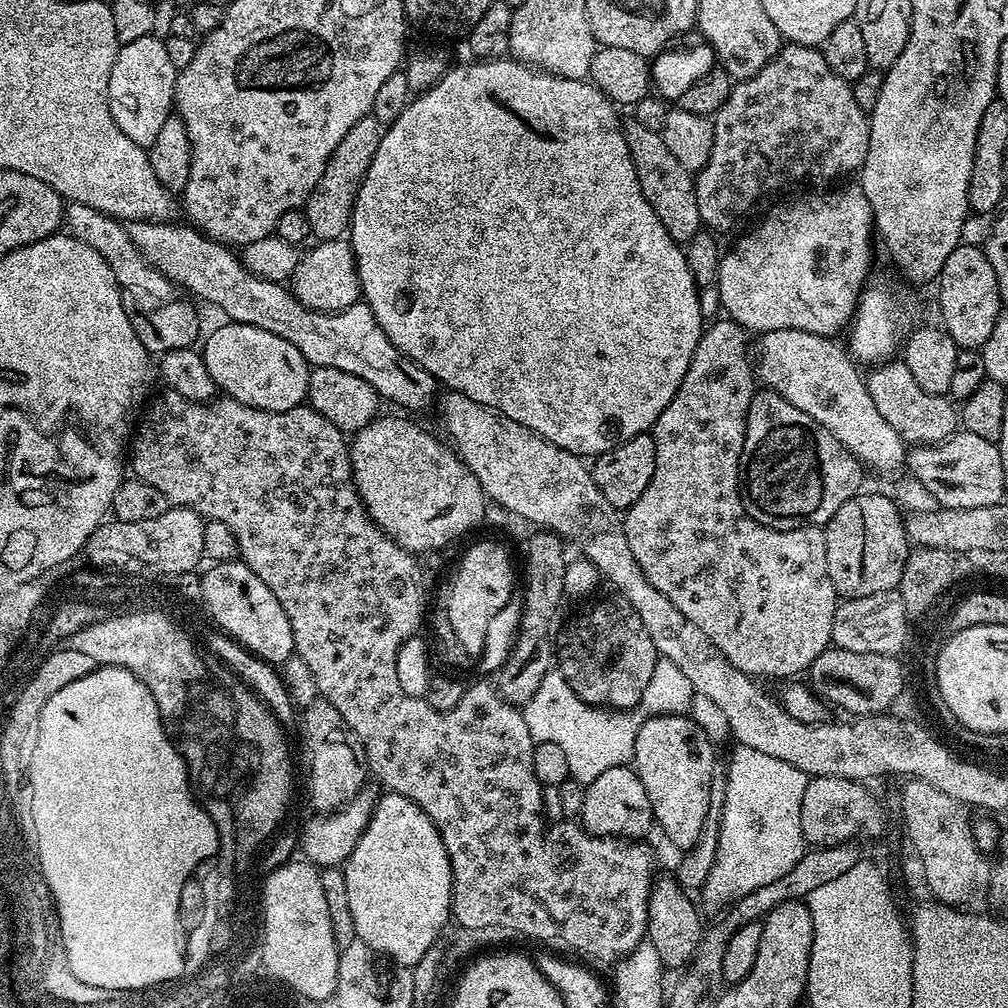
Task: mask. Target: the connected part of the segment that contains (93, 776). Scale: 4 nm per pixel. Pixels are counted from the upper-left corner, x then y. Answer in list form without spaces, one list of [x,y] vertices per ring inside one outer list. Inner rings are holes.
[[[98,666],[90,674],[78,678],[78,682],[62,686],[62,690],[58,690],[58,694],[53,694],[51,698],[52,701],[44,708],[42,729],[38,732],[39,743],[36,744],[34,822],[36,833],[42,842],[44,871],[50,878],[52,892],[58,894],[60,909],[65,915],[64,931],[65,940],[68,940],[68,960],[72,960],[72,968],[77,968],[77,973],[82,974],[84,980],[114,985],[119,989],[170,976],[177,970],[177,962],[172,954],[177,893],[180,892],[181,880],[184,880],[189,868],[192,868],[196,860],[204,859],[204,856],[209,856],[212,852],[211,827],[206,826],[205,819],[192,815],[192,807],[188,802],[188,788],[182,787],[179,759],[172,753],[174,741],[168,735],[164,723],[160,721],[160,711],[150,690],[134,673],[125,668]]]

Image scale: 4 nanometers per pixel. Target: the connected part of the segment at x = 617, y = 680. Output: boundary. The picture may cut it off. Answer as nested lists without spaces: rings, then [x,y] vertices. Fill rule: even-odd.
[[[623,598],[615,599],[594,605],[589,612],[582,613],[564,633],[559,633],[558,672],[585,704],[605,710],[629,710],[643,698],[650,676],[654,673],[658,653],[650,634],[646,634],[646,626],[642,626],[642,618],[638,618],[638,614]]]

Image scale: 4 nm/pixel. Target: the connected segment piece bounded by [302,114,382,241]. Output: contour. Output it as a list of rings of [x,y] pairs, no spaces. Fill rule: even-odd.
[[[369,114],[354,122],[354,126],[346,130],[346,138],[342,138],[342,142],[334,146],[334,154],[330,154],[330,162],[326,162],[326,170],[322,170],[322,178],[318,178],[318,186],[314,186],[307,204],[302,209],[310,222],[312,236],[317,241],[338,240],[349,231],[354,202],[366,178],[366,170],[370,170],[370,162],[374,162],[374,154],[378,154],[381,135],[382,127]]]

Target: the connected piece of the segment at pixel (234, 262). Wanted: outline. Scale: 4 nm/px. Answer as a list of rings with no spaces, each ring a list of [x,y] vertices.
[[[133,220],[127,229],[134,246],[148,264],[153,264],[183,291],[185,288],[193,292],[197,301],[205,300],[221,308],[229,321],[258,326],[270,330],[270,334],[278,334],[278,338],[286,338],[290,346],[304,355],[309,365],[346,370],[346,374],[366,378],[366,382],[370,382],[387,403],[389,400],[404,408],[428,408],[434,399],[434,404],[438,381],[386,338],[368,304],[357,302],[341,312],[316,312],[298,302],[295,294],[283,283],[255,276],[229,245],[220,244],[195,227],[184,224]]]

